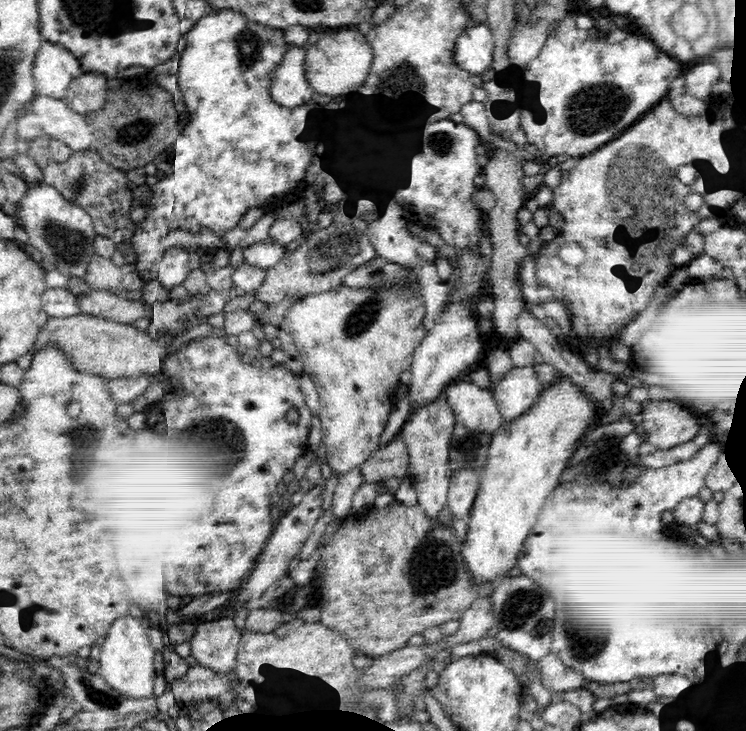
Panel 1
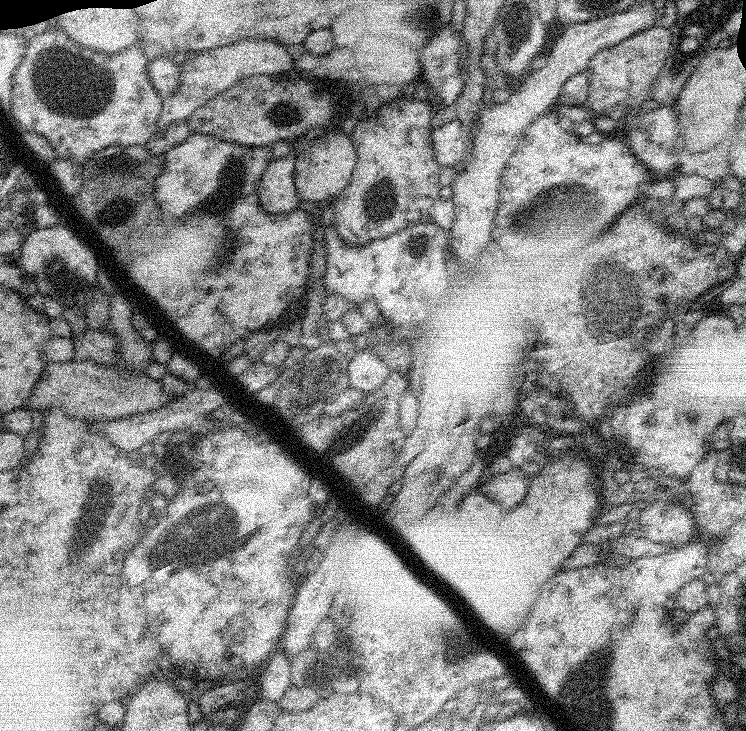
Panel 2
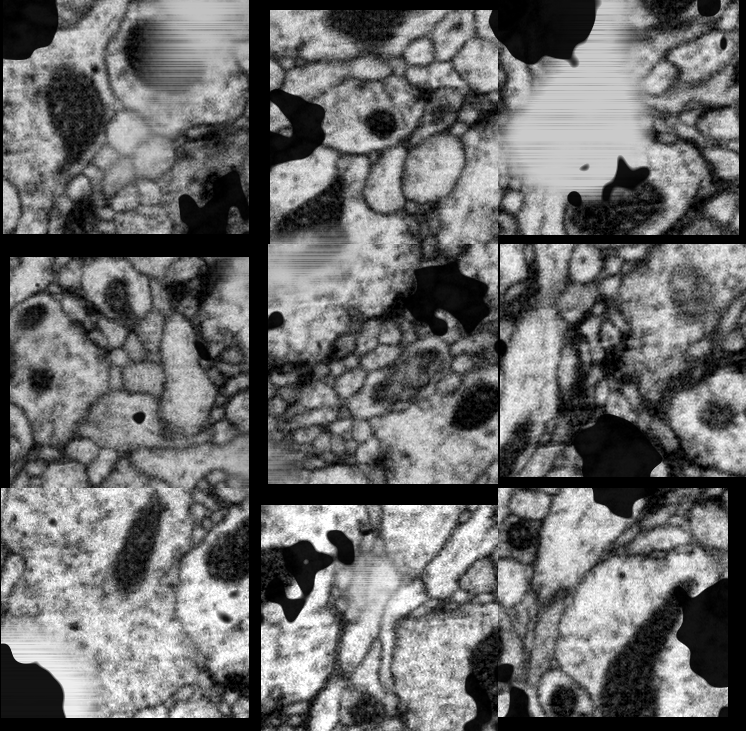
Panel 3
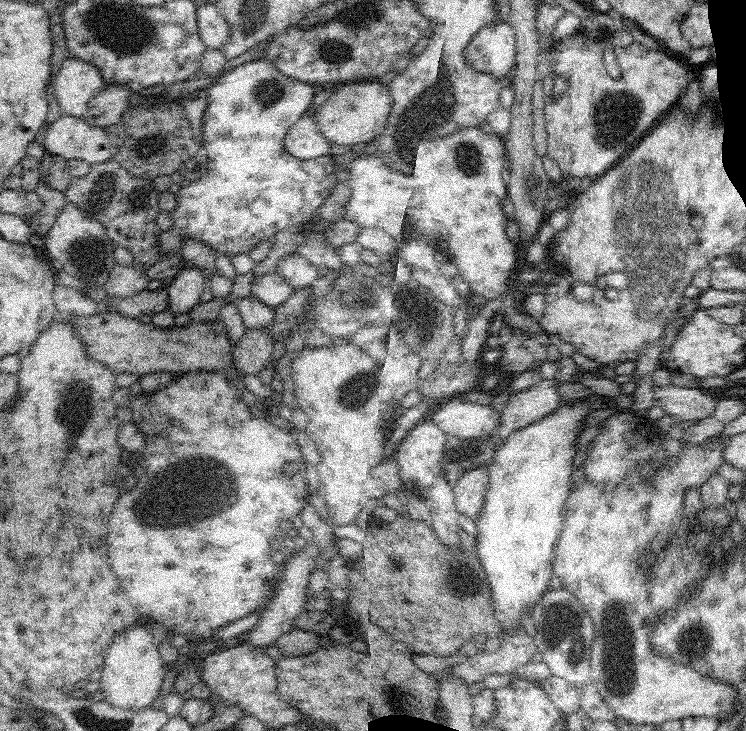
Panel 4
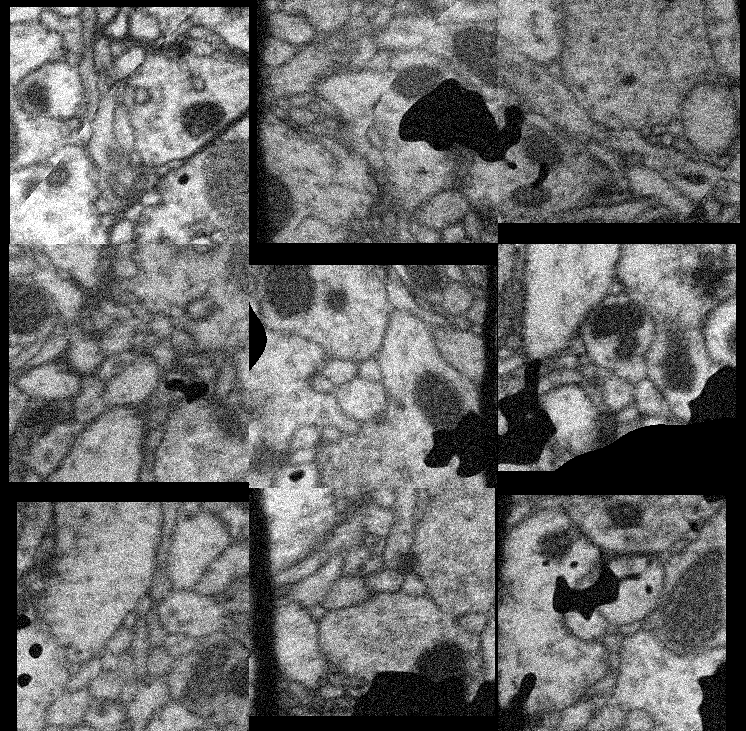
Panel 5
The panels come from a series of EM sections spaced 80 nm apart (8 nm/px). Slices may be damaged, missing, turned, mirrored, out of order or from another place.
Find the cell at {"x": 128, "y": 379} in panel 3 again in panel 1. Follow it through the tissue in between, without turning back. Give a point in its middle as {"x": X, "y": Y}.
{"x": 107, "y": 306}

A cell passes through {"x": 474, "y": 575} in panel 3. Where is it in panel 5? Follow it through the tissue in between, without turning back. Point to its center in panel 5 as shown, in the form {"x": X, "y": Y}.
{"x": 449, "y": 208}

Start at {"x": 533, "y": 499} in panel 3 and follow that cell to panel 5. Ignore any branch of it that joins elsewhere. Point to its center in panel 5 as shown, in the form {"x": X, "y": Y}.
{"x": 43, "y": 381}

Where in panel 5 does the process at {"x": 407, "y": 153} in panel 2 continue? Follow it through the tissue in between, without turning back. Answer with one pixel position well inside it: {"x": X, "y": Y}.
{"x": 698, "y": 611}

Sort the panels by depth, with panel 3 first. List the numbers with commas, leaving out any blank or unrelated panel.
3, 2, 1, 4, 5

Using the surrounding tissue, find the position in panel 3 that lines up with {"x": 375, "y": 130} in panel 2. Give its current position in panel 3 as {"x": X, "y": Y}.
{"x": 479, "y": 139}

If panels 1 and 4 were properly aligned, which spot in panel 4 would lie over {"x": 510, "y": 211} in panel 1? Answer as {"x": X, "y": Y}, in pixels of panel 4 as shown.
{"x": 529, "y": 245}

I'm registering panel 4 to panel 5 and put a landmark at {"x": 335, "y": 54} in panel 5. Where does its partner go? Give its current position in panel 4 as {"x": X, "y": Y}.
{"x": 300, "y": 322}

